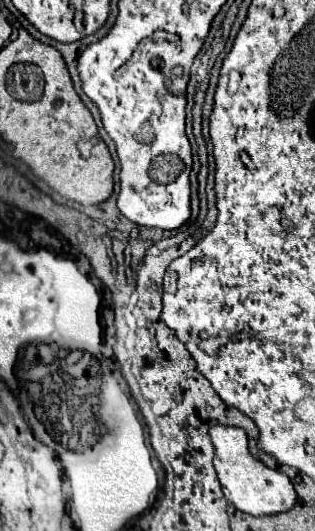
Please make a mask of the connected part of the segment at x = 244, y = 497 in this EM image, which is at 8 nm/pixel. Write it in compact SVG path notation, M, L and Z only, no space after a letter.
M212 425L210 439L216 449L214 467L218 473L218 481L222 485L222 493L234 507L238 507L242 513L248 515L274 515L292 509L292 505L296 503L296 491L290 479L278 469L268 469L264 463L256 461L250 455L244 429L228 425Z

